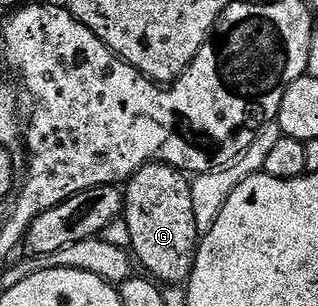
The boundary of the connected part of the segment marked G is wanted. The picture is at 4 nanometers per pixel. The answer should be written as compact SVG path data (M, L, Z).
M150 162L127 179L121 218L129 228L129 247L134 261L144 266L154 281L168 287L186 283L193 272L200 232L193 212L192 179L164 162Z

